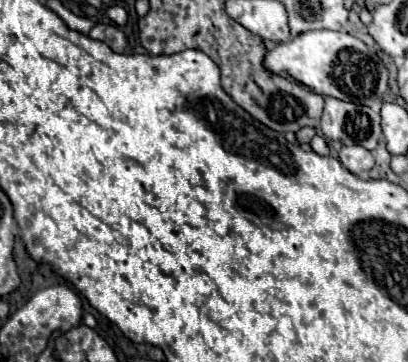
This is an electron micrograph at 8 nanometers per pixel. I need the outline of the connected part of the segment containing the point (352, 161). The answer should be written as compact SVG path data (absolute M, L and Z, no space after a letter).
M351 145L351 147L341 147L339 151L339 161L343 163L343 167L347 171L351 171L353 175L361 173L361 171L369 171L373 169L375 161L373 161L373 155L361 147L361 145Z

